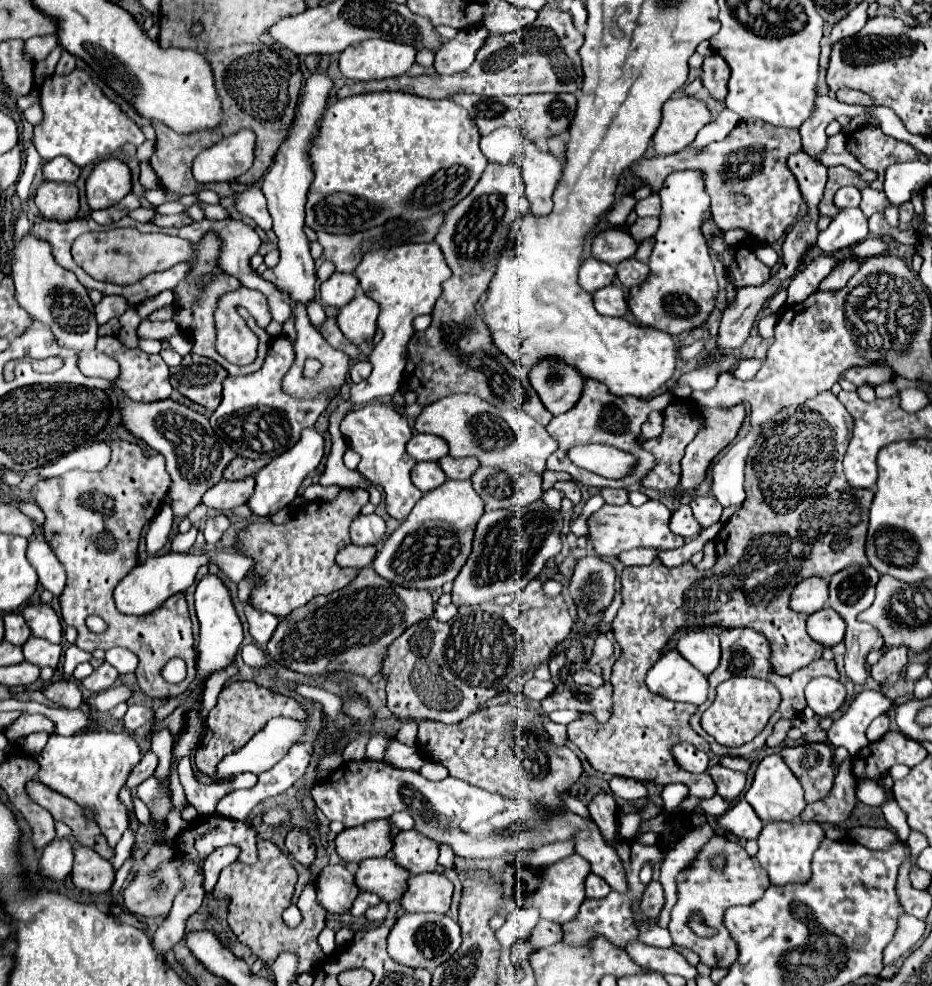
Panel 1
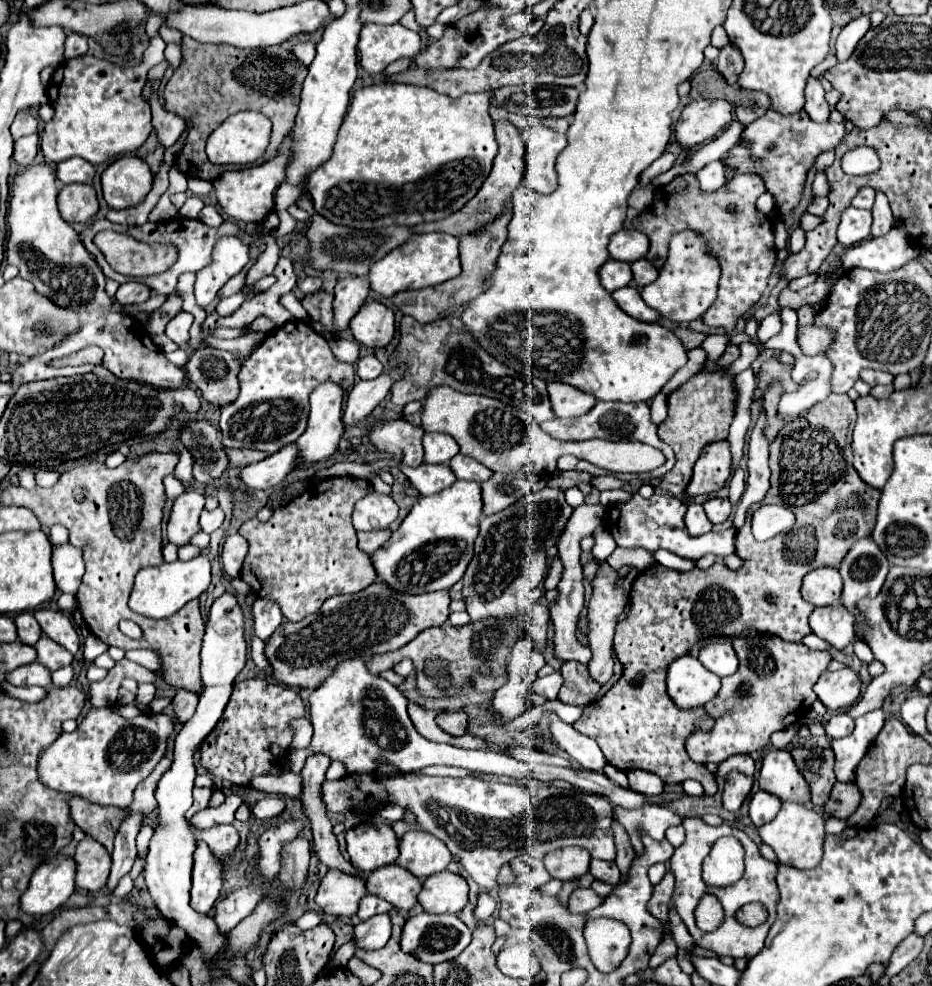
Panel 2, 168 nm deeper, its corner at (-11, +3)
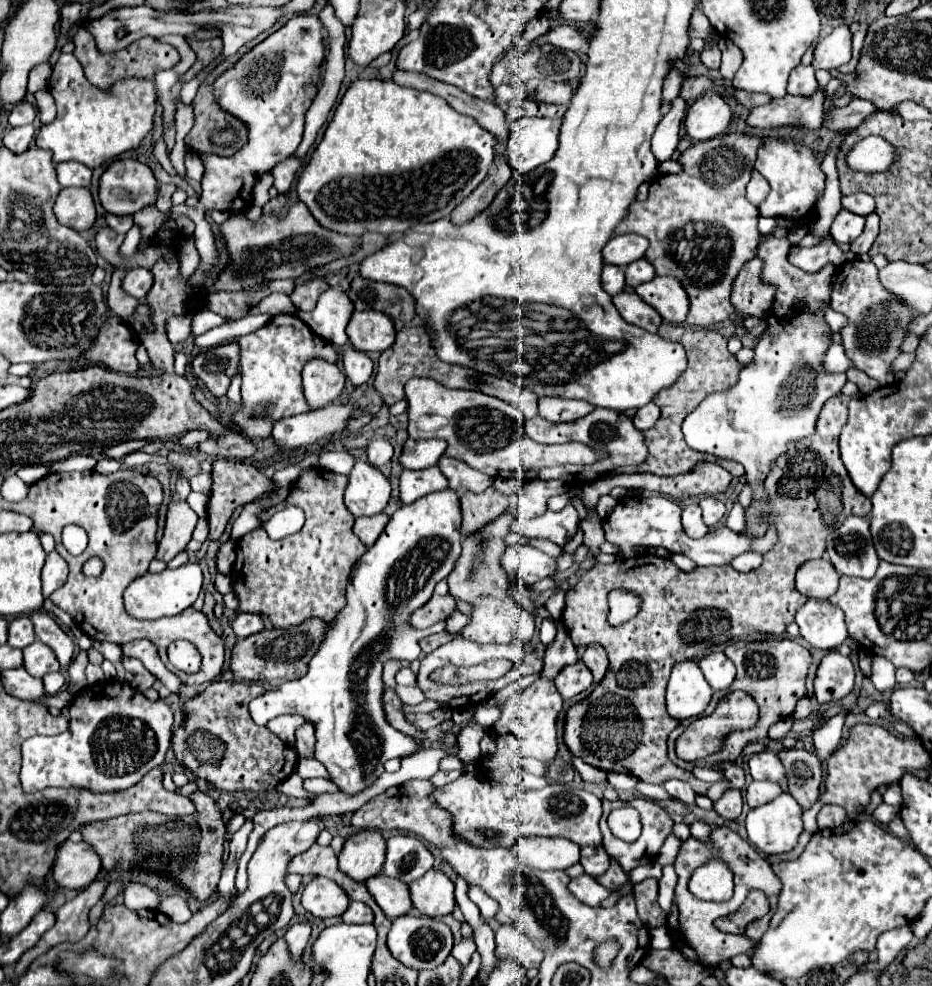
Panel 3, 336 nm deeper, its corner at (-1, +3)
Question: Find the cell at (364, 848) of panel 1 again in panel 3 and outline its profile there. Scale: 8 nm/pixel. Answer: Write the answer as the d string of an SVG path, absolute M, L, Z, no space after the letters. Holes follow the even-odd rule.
M358 831L354 833L342 853L338 855L338 869L358 883L378 875L384 865L386 841L378 831Z

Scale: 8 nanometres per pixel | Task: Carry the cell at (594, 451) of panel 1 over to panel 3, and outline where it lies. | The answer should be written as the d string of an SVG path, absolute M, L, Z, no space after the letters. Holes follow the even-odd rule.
M414 377L404 387L408 401L408 435L412 439L444 439L448 443L446 455L468 463L470 467L496 477L516 477L522 481L534 479L544 467L558 467L566 463L594 463L602 453L586 447L584 443L542 445L524 433L524 415L510 403L464 389L448 389L434 379Z

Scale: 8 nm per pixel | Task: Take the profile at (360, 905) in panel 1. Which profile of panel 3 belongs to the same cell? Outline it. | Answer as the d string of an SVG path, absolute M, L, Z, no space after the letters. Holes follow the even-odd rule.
M352 901L346 909L346 913L342 915L344 923L372 923L372 919L374 919L372 909L358 901Z

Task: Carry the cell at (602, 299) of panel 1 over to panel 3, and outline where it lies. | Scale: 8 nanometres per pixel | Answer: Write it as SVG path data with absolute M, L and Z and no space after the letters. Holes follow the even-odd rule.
M632 289L618 293L614 297L614 305L620 311L620 315L624 317L624 321L638 325L650 333L656 333L662 323L662 317L658 315L658 311L650 307L648 303L644 303Z

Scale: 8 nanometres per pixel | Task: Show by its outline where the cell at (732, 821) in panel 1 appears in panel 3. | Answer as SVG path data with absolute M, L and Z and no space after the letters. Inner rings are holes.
M752 781L746 789L746 799L748 799L748 805L754 809L754 807L760 807L768 801L772 801L774 797L778 797L782 793L782 787L778 783L760 783L760 781Z

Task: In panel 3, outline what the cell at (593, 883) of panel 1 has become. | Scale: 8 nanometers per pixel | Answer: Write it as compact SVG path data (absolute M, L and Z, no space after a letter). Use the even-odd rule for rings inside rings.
M598 845L598 847L582 847L580 863L582 863L582 867L584 867L584 871L588 875L598 877L598 875L602 875L608 869L610 857L608 857L604 845Z

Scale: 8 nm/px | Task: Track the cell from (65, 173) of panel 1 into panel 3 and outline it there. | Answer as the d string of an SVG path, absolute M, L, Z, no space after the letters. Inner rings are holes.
M76 161L58 163L56 171L62 187L90 187L92 171L82 163L76 163Z

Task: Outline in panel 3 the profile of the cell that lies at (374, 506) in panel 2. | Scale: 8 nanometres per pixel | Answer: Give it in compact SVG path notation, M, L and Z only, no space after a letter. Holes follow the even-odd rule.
M356 461L344 495L346 507L354 517L368 517L382 513L390 499L390 481L380 473L378 467L368 461Z

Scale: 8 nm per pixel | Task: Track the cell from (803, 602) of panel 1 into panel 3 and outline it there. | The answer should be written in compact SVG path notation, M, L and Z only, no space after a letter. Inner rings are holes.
M812 559L806 561L796 571L796 589L814 599L828 599L838 589L838 571L826 559Z

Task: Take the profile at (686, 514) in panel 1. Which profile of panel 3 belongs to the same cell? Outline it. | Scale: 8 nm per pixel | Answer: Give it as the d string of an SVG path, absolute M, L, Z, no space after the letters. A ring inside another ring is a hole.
M696 503L684 507L682 511L682 525L684 525L684 531L688 537L704 537L708 533L708 527L702 523L702 511Z

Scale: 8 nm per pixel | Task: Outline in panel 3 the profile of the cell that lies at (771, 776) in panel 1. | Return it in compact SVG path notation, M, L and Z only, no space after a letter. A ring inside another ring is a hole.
M762 751L762 753L752 755L748 761L748 769L750 769L752 779L758 779L758 781L784 779L784 767L782 767L780 759L776 753L770 753L770 751Z

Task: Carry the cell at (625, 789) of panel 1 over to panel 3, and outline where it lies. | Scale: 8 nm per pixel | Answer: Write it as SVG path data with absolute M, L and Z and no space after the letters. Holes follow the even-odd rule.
M638 781L636 791L648 799L656 799L656 801L668 801L672 799L672 795L662 787L662 785L648 785L644 781Z

